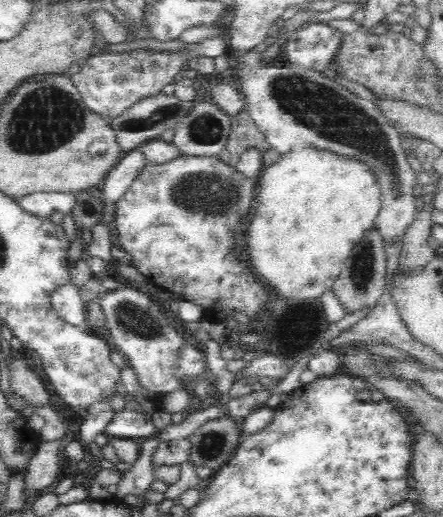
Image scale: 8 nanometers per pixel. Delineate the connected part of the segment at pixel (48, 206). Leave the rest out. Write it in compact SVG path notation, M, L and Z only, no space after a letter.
M40 192L18 199L20 207L28 214L38 218L49 218L52 213L70 215L75 206L73 193Z

